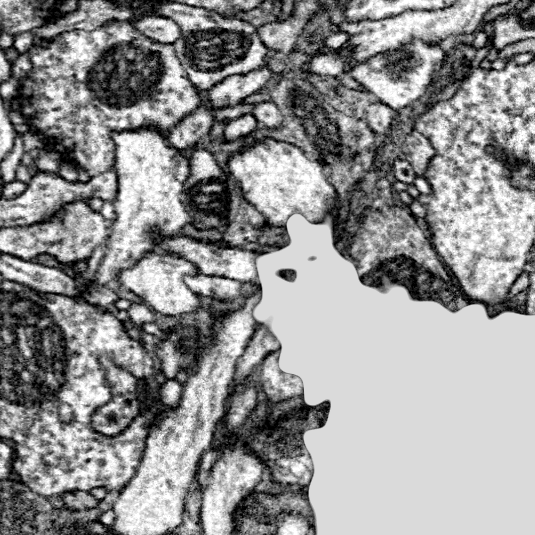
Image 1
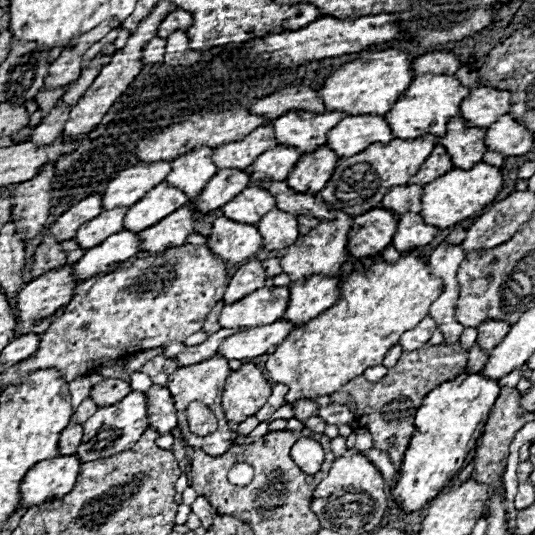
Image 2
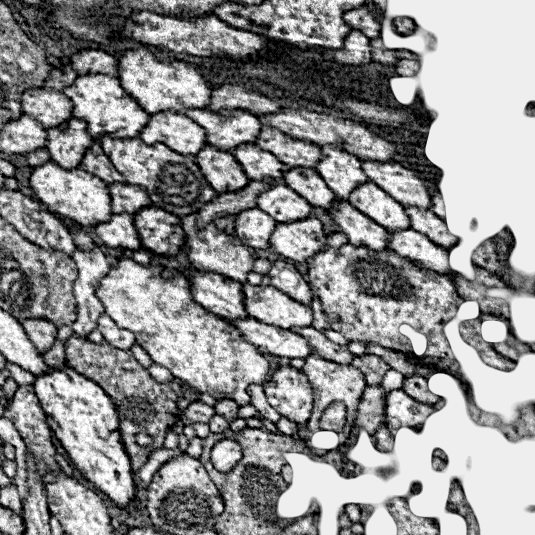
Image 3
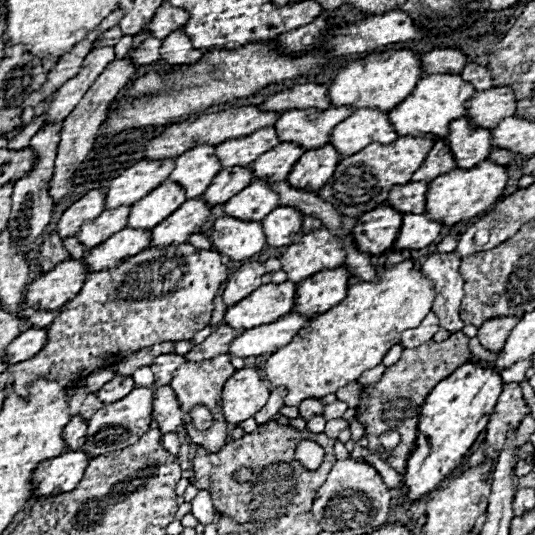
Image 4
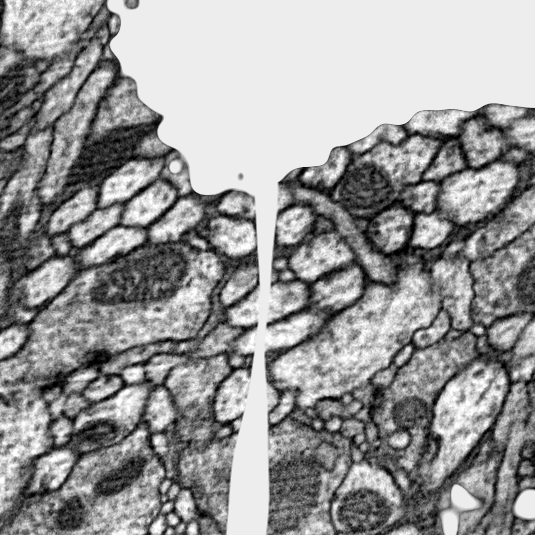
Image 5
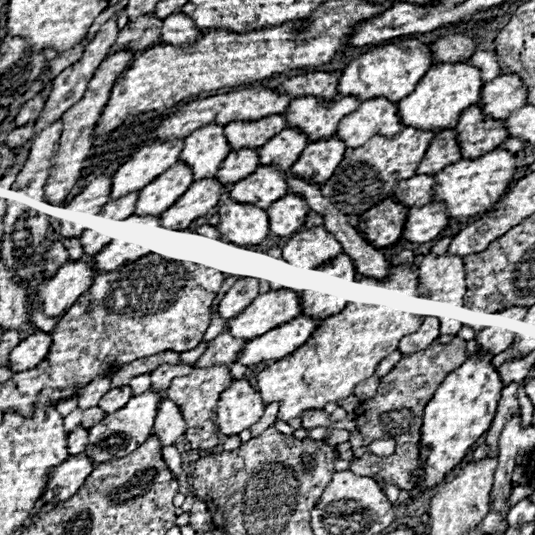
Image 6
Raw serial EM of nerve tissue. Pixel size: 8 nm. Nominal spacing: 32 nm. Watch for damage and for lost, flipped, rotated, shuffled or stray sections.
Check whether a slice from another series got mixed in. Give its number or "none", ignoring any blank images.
1

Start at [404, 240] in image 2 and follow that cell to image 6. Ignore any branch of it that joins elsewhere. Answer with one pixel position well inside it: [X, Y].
[424, 224]

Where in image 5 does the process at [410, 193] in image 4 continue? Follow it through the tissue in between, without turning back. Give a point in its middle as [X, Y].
[420, 198]

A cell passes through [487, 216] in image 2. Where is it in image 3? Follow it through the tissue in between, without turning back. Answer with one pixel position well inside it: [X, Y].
[40, 227]

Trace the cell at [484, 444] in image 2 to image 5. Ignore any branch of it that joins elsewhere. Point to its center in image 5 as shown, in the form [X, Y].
[517, 406]

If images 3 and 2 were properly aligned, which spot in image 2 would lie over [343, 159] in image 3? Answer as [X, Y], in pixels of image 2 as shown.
[191, 159]

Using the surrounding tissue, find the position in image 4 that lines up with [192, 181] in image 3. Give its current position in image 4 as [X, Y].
[342, 181]

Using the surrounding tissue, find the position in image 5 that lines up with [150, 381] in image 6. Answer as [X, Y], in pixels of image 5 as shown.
[145, 370]

